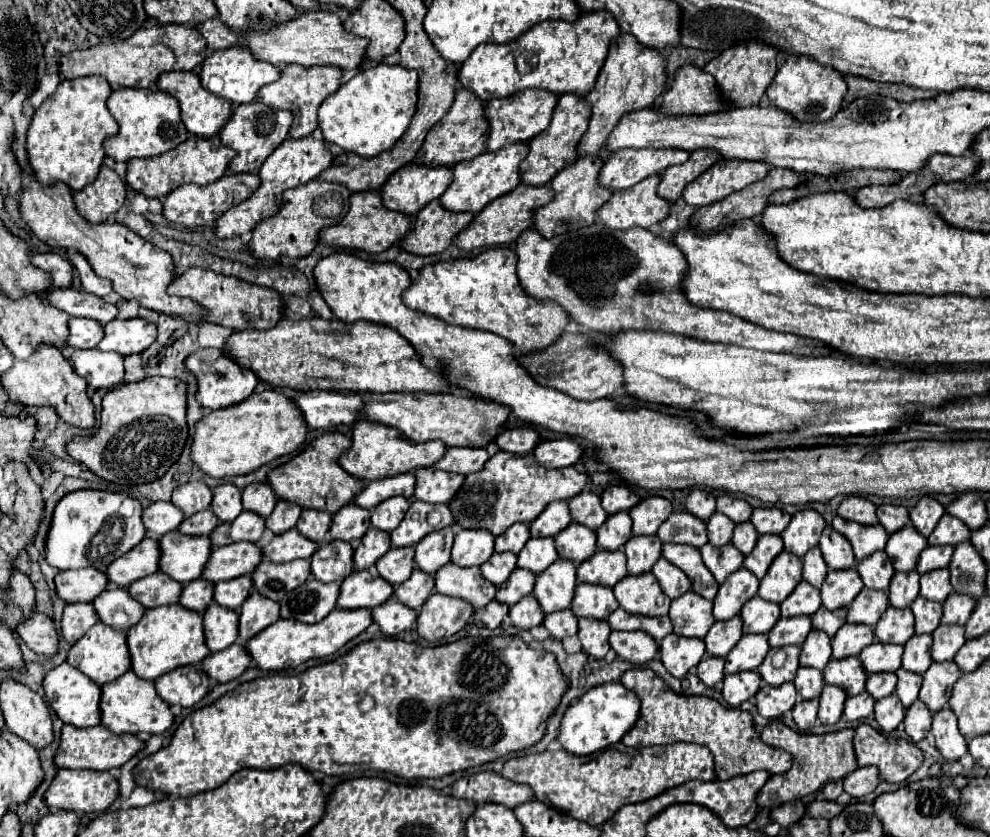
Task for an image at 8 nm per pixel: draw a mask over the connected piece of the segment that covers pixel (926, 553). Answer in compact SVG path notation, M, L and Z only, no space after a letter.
M926 547L916 563L916 571L920 575L924 575L928 571L948 567L952 553L954 553L954 547Z

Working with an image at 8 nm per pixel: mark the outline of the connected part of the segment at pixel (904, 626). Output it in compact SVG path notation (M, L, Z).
M888 607L874 627L874 635L882 643L904 645L914 635L914 615L910 609Z

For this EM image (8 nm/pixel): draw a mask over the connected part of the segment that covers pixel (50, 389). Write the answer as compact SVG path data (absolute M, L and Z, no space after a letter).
M38 347L30 359L16 359L14 367L2 375L2 387L10 395L14 403L22 403L26 407L52 407L62 421L80 429L92 429L96 423L94 405L86 393L88 383L76 375L74 367L70 367L68 359L54 347Z

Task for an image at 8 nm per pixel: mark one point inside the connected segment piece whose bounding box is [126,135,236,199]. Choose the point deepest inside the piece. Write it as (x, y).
(201, 160)

